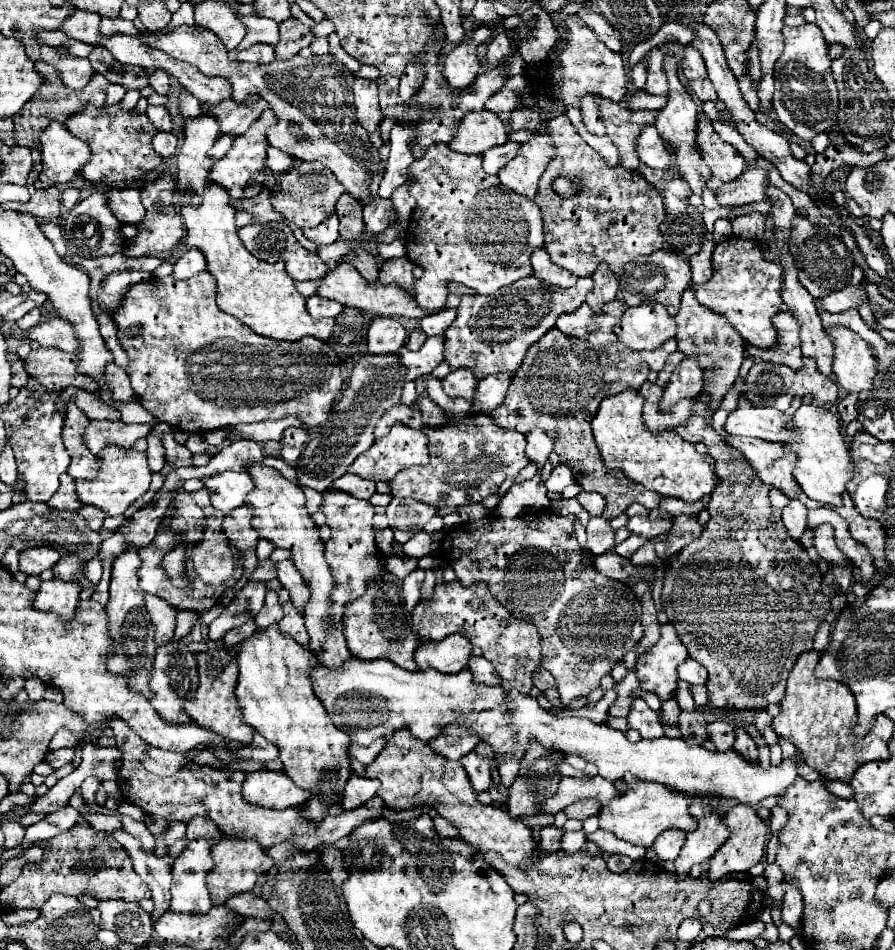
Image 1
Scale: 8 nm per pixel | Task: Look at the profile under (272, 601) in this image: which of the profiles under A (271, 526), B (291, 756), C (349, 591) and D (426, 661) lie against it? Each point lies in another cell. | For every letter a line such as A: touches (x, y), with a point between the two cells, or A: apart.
A: apart
B: touches (267, 627)
C: apart
D: apart

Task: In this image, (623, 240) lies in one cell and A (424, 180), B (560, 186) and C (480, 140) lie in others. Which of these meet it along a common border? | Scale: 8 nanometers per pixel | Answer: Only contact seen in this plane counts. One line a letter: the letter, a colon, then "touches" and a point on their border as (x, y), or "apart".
A: touches (542, 222)
B: touches (569, 178)
C: apart

